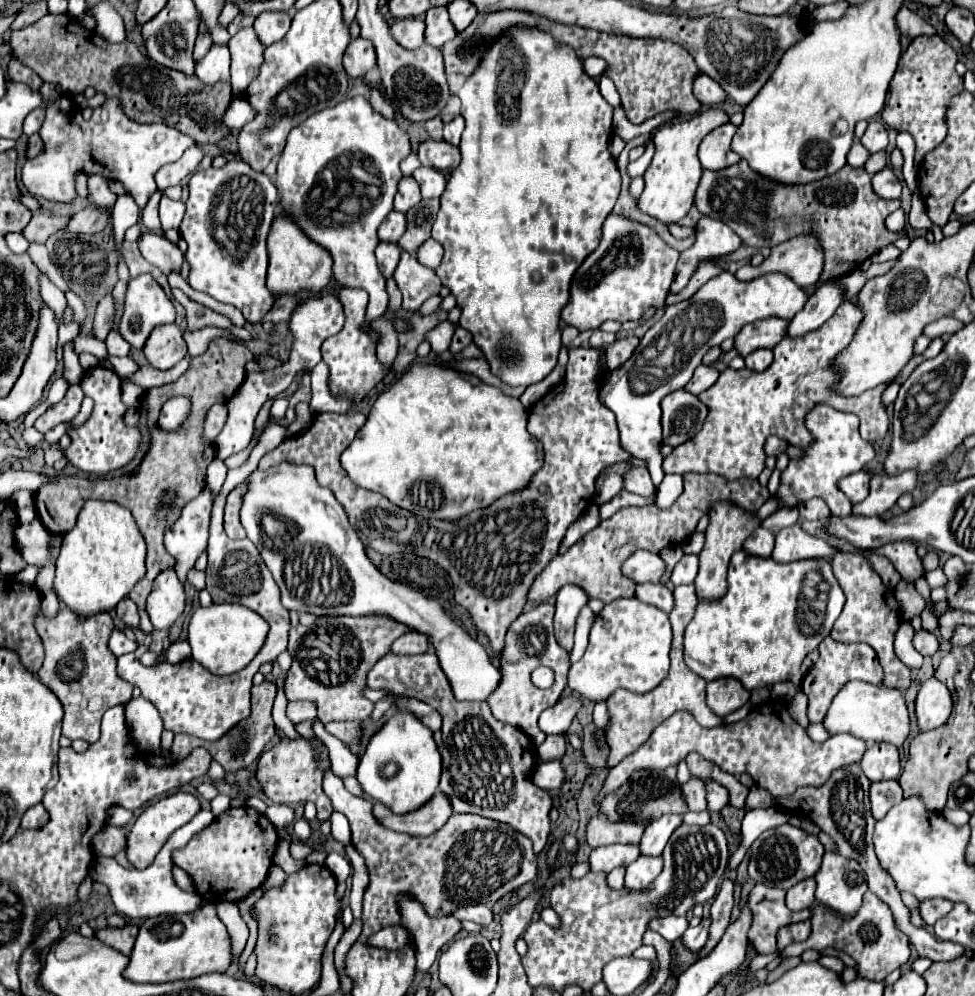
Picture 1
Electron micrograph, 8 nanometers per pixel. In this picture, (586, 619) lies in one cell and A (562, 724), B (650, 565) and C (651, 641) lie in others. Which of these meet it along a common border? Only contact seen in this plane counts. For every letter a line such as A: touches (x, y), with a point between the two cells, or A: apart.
A: apart
B: apart
C: touches (587, 641)

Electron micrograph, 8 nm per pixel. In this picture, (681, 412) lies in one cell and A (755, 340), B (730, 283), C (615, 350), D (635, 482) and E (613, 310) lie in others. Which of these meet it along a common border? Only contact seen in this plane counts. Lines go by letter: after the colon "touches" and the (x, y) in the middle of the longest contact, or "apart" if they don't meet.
A: apart
B: touches (661, 411)
C: apart
D: apart
E: apart

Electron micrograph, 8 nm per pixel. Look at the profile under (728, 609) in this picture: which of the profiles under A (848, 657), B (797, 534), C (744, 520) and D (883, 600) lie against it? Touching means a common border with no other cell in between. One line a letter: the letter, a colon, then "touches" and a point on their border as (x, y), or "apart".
A: touches (822, 640)
B: touches (800, 560)
C: touches (727, 581)
D: touches (842, 591)

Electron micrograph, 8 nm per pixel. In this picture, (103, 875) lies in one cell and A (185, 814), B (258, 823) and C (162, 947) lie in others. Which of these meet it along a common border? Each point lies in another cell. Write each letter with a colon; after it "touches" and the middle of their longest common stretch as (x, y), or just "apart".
A: touches (165, 843)
B: touches (188, 841)
C: touches (172, 913)

